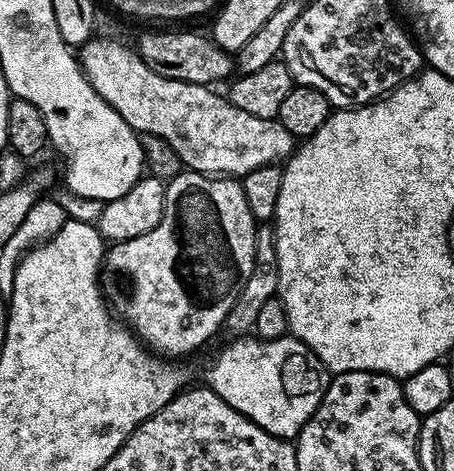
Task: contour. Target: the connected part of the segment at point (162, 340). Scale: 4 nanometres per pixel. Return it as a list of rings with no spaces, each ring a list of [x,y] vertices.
[[[184,169],[166,184],[161,221],[141,237],[111,243],[106,248],[99,273],[103,298],[110,310],[129,325],[148,348],[171,357],[187,355],[206,339],[213,338],[219,327],[221,331],[229,309],[233,309],[237,297],[241,297],[241,289],[245,289],[245,281],[249,281],[249,273],[253,273],[256,230],[256,217],[249,209],[249,201],[245,201],[238,178],[212,177]]]

